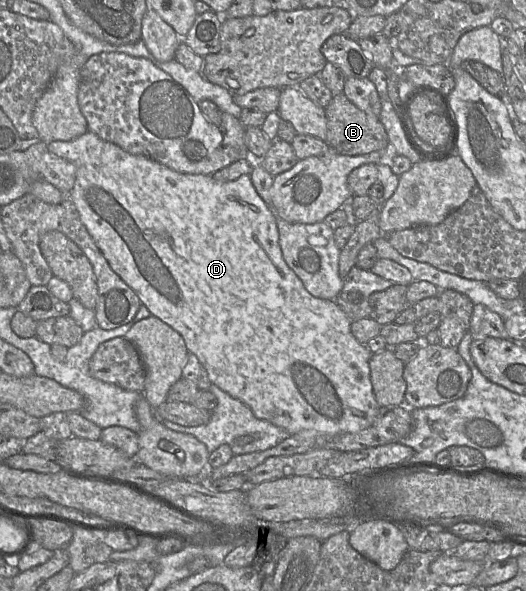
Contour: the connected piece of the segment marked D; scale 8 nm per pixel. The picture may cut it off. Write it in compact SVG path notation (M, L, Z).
M91 131L71 141L52 141L47 146L50 152L76 166L74 186L70 193L63 193L51 183L37 180L29 193L49 204L59 204L69 196L89 234L113 271L133 289L152 315L160 318L183 337L188 351L197 356L212 384L245 403L256 418L285 429L289 435L303 430L315 430L327 435L357 433L374 423L380 407L375 400L370 378L369 361L373 353L352 335L350 328L352 321L337 303L334 300L312 296L286 264L279 244L276 218L256 191L250 175L244 174L236 180L221 182L215 180L212 175L180 173L143 155L128 153Z

